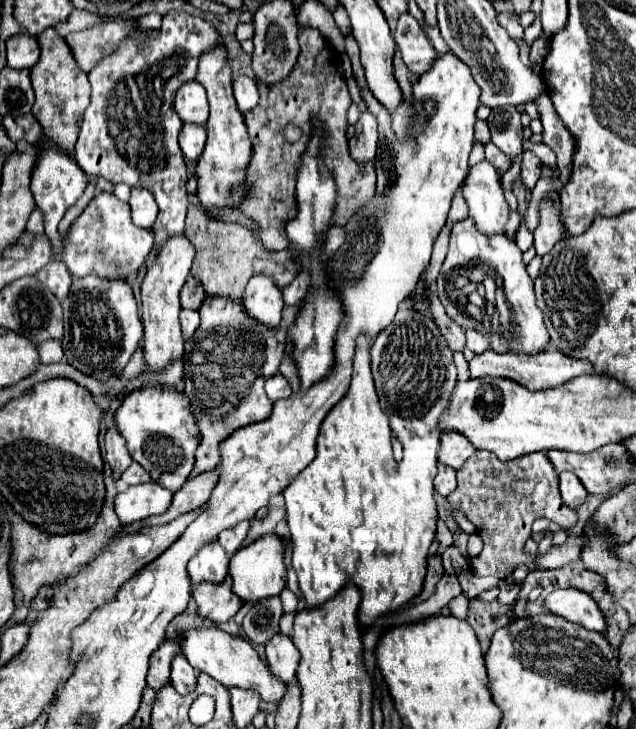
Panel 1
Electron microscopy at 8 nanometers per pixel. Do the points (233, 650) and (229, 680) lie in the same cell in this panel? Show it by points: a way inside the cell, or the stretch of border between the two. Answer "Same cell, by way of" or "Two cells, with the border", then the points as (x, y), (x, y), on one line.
Same cell, by way of (230, 665)

